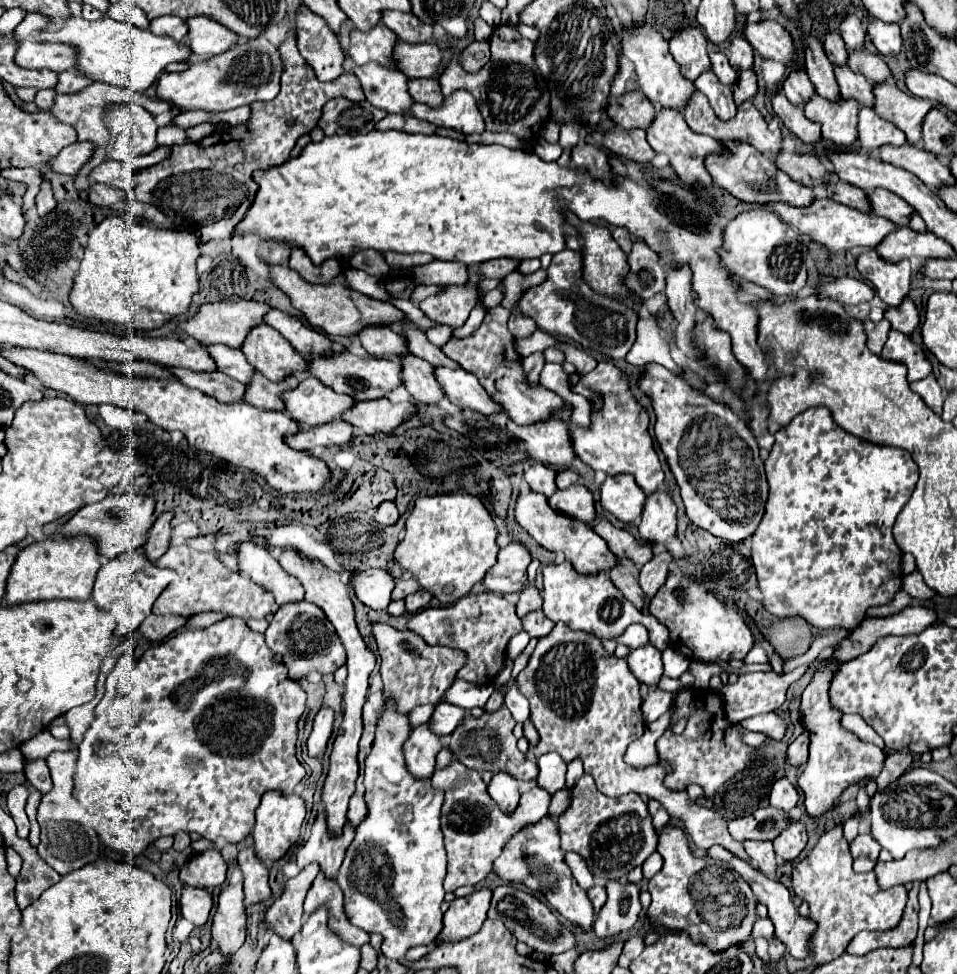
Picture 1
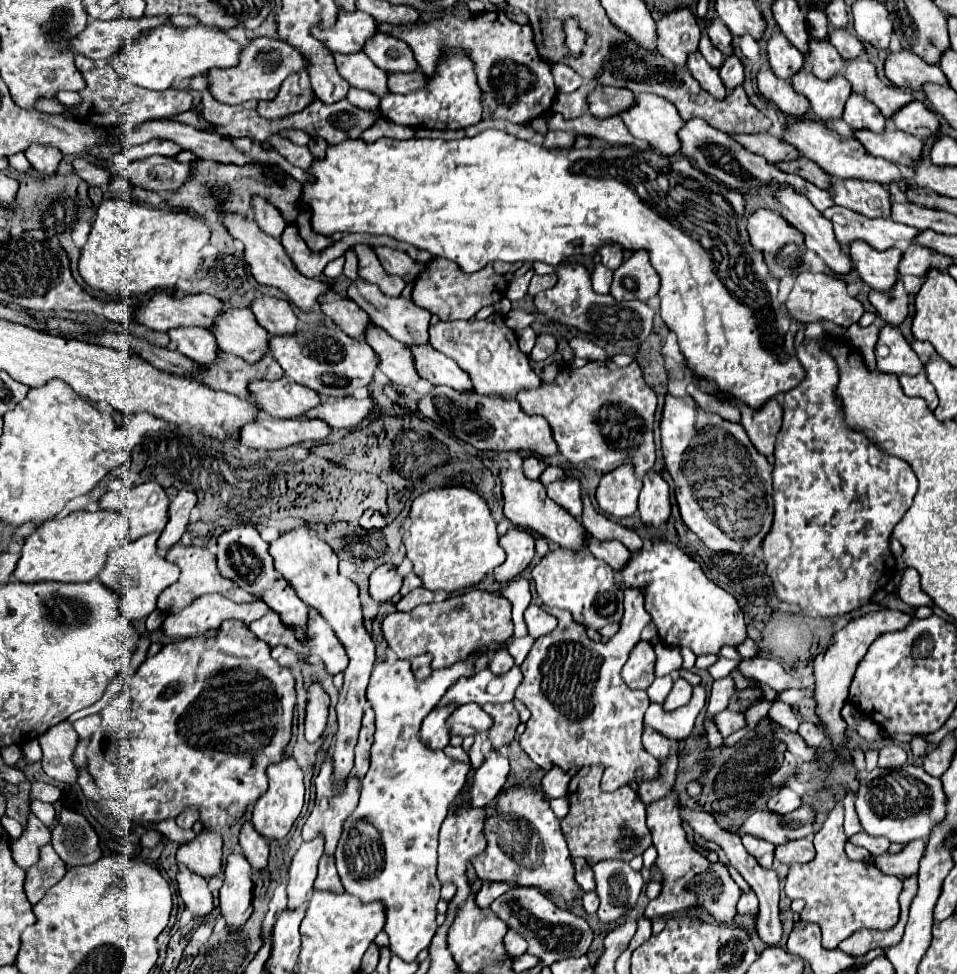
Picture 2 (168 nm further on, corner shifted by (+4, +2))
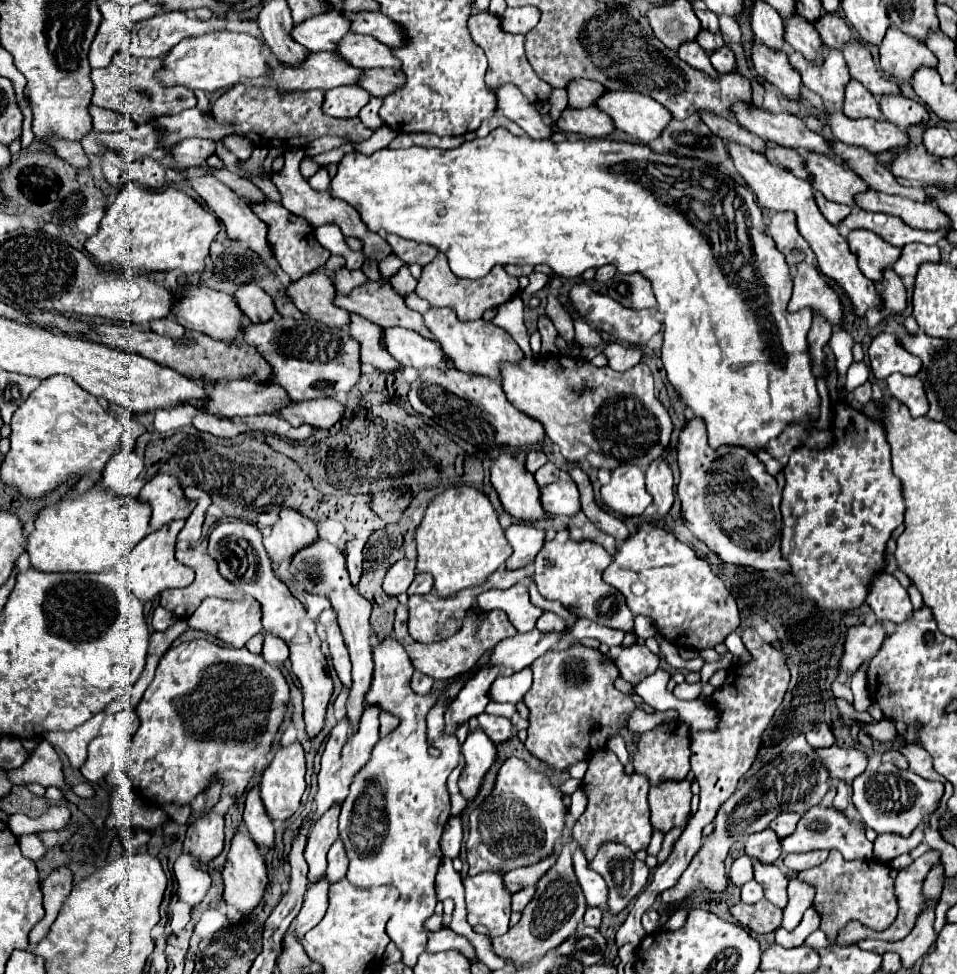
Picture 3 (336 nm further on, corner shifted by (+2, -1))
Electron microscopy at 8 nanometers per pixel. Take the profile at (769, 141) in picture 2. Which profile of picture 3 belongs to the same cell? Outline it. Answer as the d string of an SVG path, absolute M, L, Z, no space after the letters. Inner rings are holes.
M702 111L698 115L712 129L712 133L716 133L726 143L728 141L736 141L740 145L750 147L752 151L758 151L758 153L766 149L766 145L764 145L764 141L760 137L756 137L754 133L744 131L734 119L726 119L726 117L718 117L716 113L702 113Z

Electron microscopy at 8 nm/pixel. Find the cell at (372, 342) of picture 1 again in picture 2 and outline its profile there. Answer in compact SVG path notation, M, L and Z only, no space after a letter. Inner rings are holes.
M334 290L322 296L320 308L330 320L334 320L352 338L364 338L366 330L372 326L370 316L356 302L340 296Z

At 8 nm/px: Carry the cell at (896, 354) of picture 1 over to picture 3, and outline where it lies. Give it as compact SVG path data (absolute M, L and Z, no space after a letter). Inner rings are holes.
M880 333L874 337L870 349L870 367L876 379L888 379L892 373L916 375L920 371L920 359L896 345L896 335Z

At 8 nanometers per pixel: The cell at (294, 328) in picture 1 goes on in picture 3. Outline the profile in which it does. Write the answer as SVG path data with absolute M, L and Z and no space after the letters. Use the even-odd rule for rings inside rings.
M254 283L242 285L234 293L234 301L250 321L270 321L276 315L276 307L270 295Z

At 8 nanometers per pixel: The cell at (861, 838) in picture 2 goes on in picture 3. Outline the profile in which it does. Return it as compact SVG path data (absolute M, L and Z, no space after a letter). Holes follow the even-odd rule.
M922 827L914 829L910 837L900 837L896 833L882 833L874 841L874 859L876 861L892 861L894 857L902 853L910 853L914 847L918 847L924 839Z

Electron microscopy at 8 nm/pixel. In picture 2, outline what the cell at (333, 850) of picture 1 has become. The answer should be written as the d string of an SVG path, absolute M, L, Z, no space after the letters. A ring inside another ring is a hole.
M326 757L323 762L320 772L315 779L316 800L312 814L308 816L304 828L302 828L302 840L310 842L316 836L324 838L324 854L334 856L336 844L340 840L342 834L342 824L344 820L354 812L356 804L358 804L358 794L360 794L360 782L354 782L354 776L348 778L348 786L344 790L336 790L333 780L333 765L330 757Z

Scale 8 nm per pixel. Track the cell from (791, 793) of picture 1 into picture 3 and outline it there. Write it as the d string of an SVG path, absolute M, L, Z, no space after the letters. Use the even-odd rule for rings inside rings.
M780 813L780 817L776 817L772 823L770 823L770 829L774 829L778 833L778 837L788 837L794 833L796 829L796 823L800 821L800 815L798 813Z

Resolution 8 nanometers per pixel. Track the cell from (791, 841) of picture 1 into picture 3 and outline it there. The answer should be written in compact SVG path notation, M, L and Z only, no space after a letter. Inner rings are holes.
M816 851L816 853L802 853L802 855L786 855L784 865L792 871L806 871L820 863L824 863L828 857L828 851Z

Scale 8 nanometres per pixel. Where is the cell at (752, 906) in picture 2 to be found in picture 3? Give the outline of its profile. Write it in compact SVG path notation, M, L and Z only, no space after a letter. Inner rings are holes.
M748 881L744 887L742 887L742 901L744 903L756 903L756 901L760 901L764 897L764 891L762 891L762 887L760 887L760 883L758 881Z

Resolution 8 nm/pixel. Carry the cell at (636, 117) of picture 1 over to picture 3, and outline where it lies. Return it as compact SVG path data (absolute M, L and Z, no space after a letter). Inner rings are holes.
M574 79L566 85L566 93L568 93L568 105L570 107L592 107L596 103L596 99L604 93L606 89L590 79Z

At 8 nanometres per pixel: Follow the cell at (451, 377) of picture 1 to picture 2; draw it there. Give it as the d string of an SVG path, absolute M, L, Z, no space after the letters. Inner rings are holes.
M412 346L412 356L420 378L432 382L434 386L450 386L458 392L474 392L470 376L456 366L448 356L428 346Z

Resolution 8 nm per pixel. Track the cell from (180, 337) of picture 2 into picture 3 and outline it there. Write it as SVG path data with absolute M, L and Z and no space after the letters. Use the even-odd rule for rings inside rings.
M164 317L164 319L156 319L150 323L150 331L164 335L164 337L172 337L172 339L180 339L184 335L184 327L176 323L174 317Z

